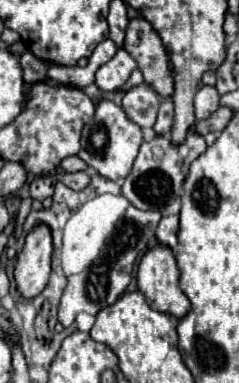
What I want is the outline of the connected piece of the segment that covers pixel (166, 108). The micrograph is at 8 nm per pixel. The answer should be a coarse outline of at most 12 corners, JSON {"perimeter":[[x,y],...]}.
{"perimeter":[[163,100],[157,122],[157,136],[165,136],[173,126],[173,102]]}

